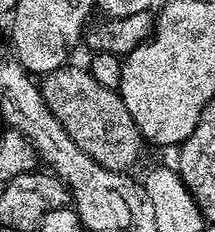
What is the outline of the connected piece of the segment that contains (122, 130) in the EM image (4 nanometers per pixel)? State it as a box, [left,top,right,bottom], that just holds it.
[40,66,143,173]

